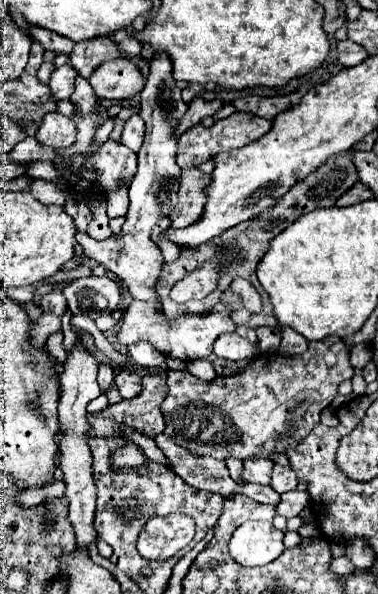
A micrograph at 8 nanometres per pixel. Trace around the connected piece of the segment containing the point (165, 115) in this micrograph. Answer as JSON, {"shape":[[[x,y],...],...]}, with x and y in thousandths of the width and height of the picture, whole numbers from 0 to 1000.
{"shape":[[[405,91],[394,104],[389,141],[373,155],[368,195],[384,202],[384,239],[368,253],[368,279],[341,316],[347,343],[336,357],[336,374],[325,377],[320,394],[294,397],[278,407],[246,404],[230,391],[204,391],[204,407],[220,414],[220,428],[294,455],[310,468],[320,468],[336,478],[347,498],[368,505],[421,502],[410,492],[410,475],[426,461],[431,431],[421,414],[399,404],[399,387],[468,343],[479,283],[463,273],[468,236],[458,232],[458,219],[474,209],[474,199],[495,189],[495,182],[500,178],[484,172],[463,131],[452,131],[452,98],[442,98],[442,91]]]}

